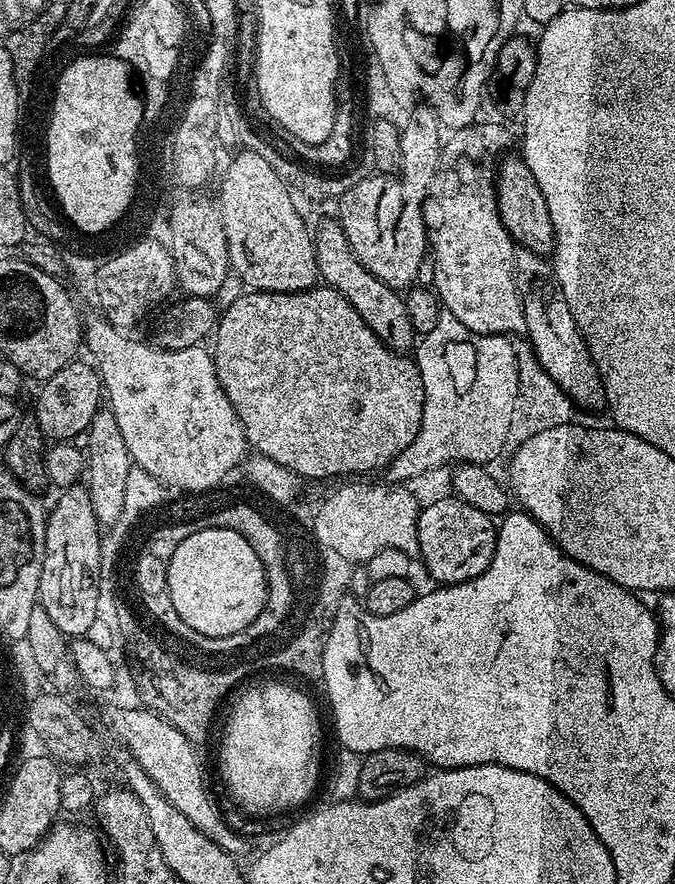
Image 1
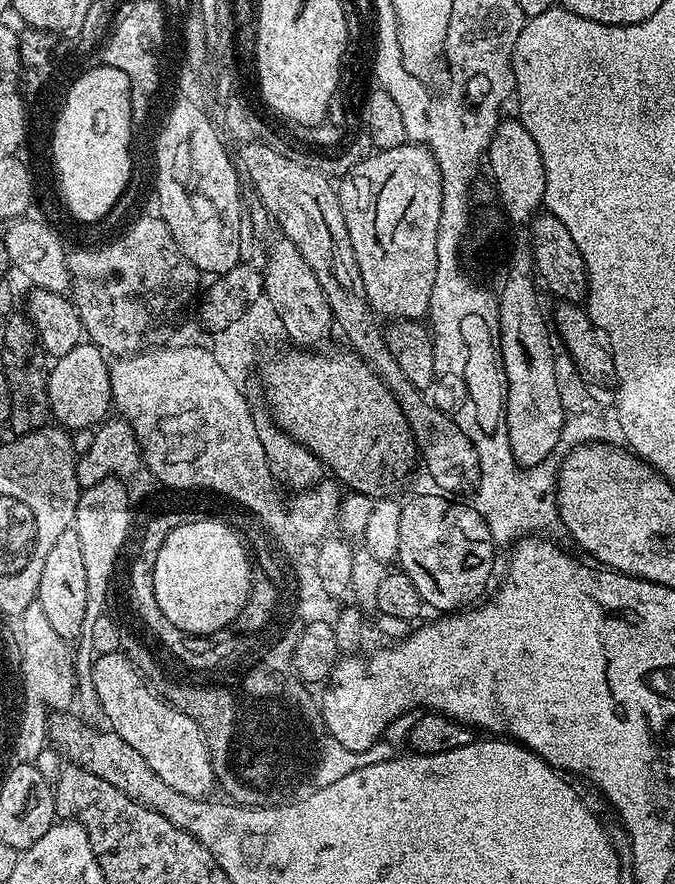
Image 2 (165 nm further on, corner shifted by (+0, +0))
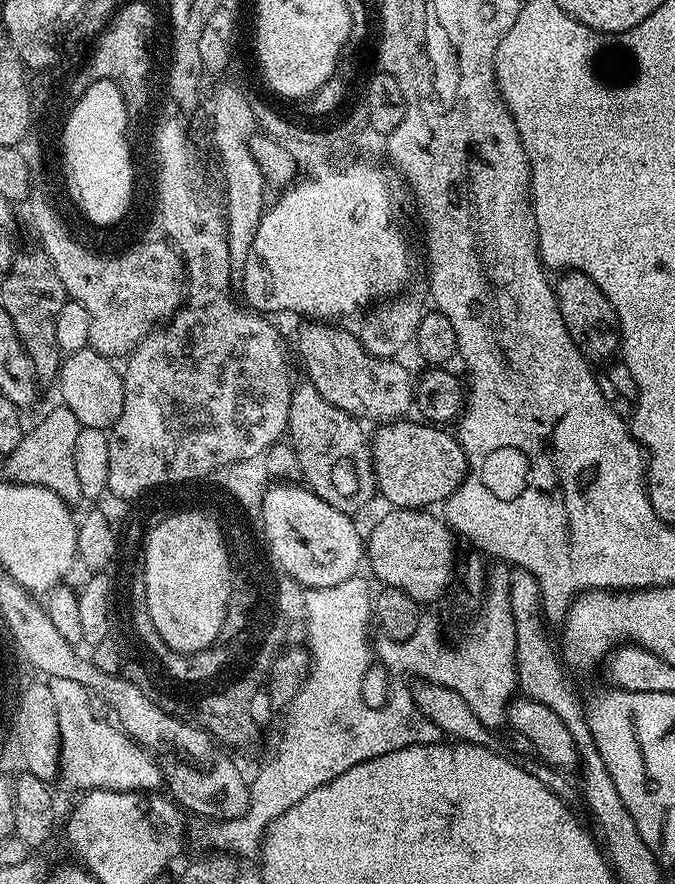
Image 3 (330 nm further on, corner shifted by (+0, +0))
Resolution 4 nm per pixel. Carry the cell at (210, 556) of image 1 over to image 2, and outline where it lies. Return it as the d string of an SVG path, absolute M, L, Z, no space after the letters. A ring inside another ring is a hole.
M205 518L198 521L186 522L178 525L170 534L166 534L162 548L158 551L157 561L154 563L153 580L154 595L158 600L158 607L170 618L180 631L188 632L191 636L210 636L227 629L227 624L239 621L240 611L249 600L246 594L248 581L246 580L246 566L244 565L245 542L241 533L223 524L217 518Z

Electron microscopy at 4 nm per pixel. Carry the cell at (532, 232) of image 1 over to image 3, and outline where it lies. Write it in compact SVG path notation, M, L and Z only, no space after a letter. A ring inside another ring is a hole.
M565 271L560 281L555 281L554 291L558 310L562 314L562 322L566 322L566 330L572 336L574 346L589 361L611 361L620 350L620 323L614 306L610 306L610 298L602 294L602 290L581 272Z

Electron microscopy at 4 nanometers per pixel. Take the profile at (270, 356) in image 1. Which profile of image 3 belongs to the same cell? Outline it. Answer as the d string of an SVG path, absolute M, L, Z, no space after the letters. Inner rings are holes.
M401 418L377 427L380 429L370 440L372 465L379 495L384 495L392 508L428 510L443 505L458 490L468 473L468 459L453 433L451 436L448 430L437 430L431 423L412 419Z

